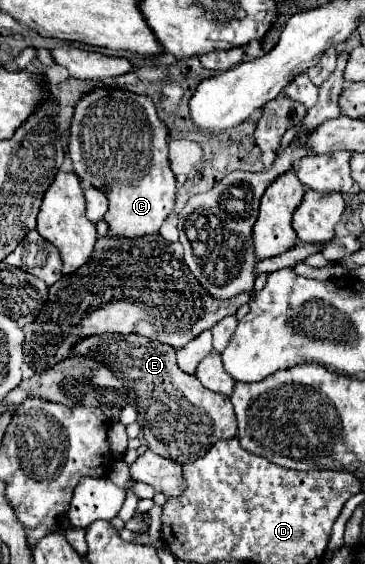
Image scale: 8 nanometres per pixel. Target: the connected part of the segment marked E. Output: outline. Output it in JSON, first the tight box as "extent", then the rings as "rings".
{"extent":[20,333,236,465],"rings":[[[112,333],[98,335],[98,337],[84,337],[72,347],[68,357],[64,357],[62,361],[58,361],[54,367],[46,369],[44,373],[36,373],[34,377],[24,379],[20,383],[20,389],[28,391],[32,395],[40,395],[54,403],[62,403],[62,405],[102,407],[104,413],[108,413],[108,417],[112,421],[118,419],[120,407],[124,407],[128,403],[128,389],[130,389],[130,405],[134,405],[136,409],[142,409],[138,405],[150,405],[150,415],[138,411],[138,423],[142,427],[142,435],[144,435],[146,443],[150,441],[150,449],[156,455],[168,457],[180,465],[184,465],[188,461],[196,461],[216,441],[232,439],[236,435],[236,415],[234,415],[230,397],[210,391],[208,387],[202,385],[202,381],[196,375],[184,373],[176,365],[176,351],[170,345],[152,341],[152,339],[136,335],[136,333],[118,335],[118,337]]]}

